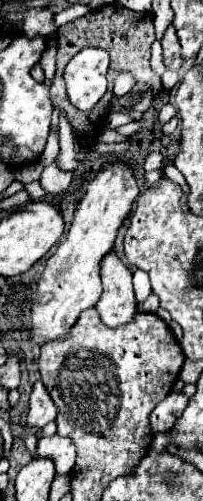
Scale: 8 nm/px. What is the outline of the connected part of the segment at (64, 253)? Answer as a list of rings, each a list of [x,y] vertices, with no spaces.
[[[107,164],[95,180],[89,182],[85,196],[75,210],[67,238],[53,250],[37,282],[37,300],[31,306],[31,344],[43,346],[53,340],[69,338],[79,314],[97,304],[103,292],[99,262],[113,248],[117,230],[127,218],[139,192],[137,180],[125,164]]]

